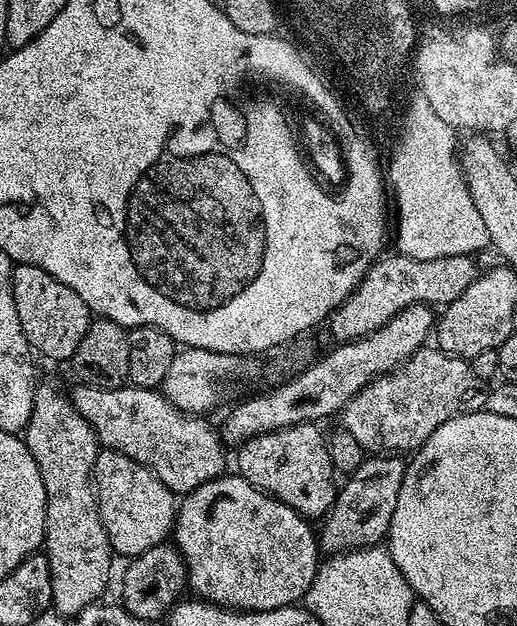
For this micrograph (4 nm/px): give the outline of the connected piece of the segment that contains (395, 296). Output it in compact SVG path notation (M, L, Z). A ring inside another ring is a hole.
M401 254L383 255L374 261L366 277L356 286L356 290L328 317L330 332L335 341L349 342L367 336L384 325L397 312L404 312L414 304L427 306L445 306L456 302L472 282L476 282L480 275L480 267L473 255L449 256L448 258L432 258L431 260L417 260Z

